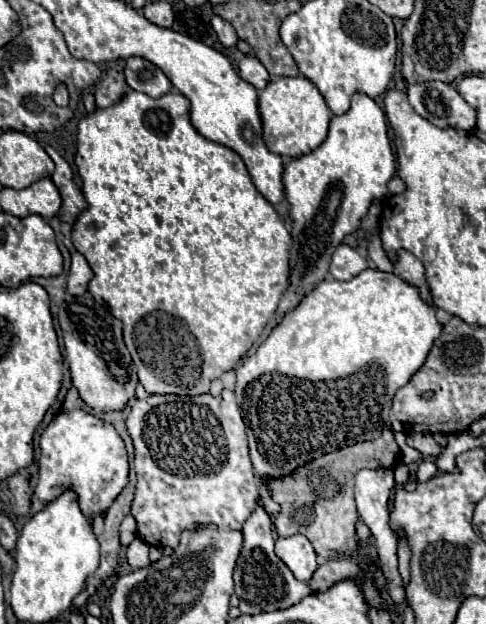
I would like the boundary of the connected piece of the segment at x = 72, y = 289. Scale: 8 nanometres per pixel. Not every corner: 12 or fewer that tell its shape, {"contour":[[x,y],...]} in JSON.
{"contour":[[72,250],[68,292],[84,294],[94,272],[80,252]]}

